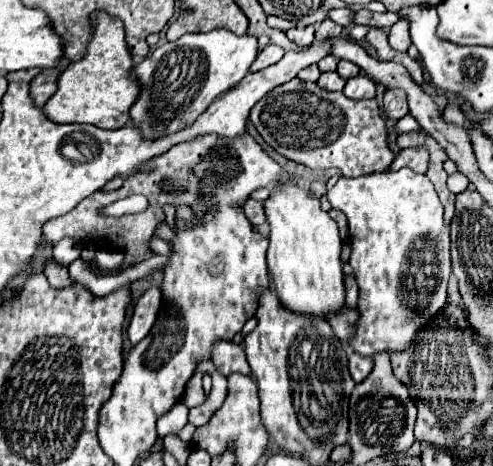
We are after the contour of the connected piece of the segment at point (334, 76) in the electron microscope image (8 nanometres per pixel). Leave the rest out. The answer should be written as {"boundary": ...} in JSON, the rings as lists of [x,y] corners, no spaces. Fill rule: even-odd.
{"boundary":[[[325,72],[325,74],[319,76],[317,86],[323,88],[323,90],[329,90],[329,92],[333,92],[333,90],[343,90],[345,80],[343,80],[337,72]]]}

